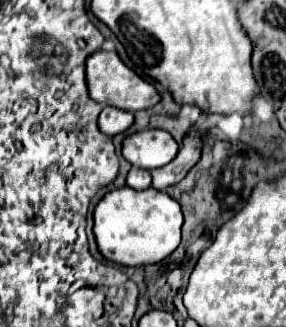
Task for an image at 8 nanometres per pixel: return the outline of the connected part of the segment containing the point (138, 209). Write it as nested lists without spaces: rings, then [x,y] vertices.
[[[128,185],[114,189],[94,209],[94,235],[100,253],[108,261],[126,267],[150,265],[168,257],[180,245],[182,223],[180,205],[168,193],[154,187],[146,191],[136,191]]]

